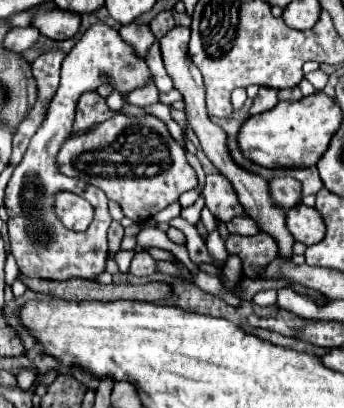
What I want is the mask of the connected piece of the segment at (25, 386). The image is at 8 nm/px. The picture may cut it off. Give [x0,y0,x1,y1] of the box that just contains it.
[16,369,37,390]

